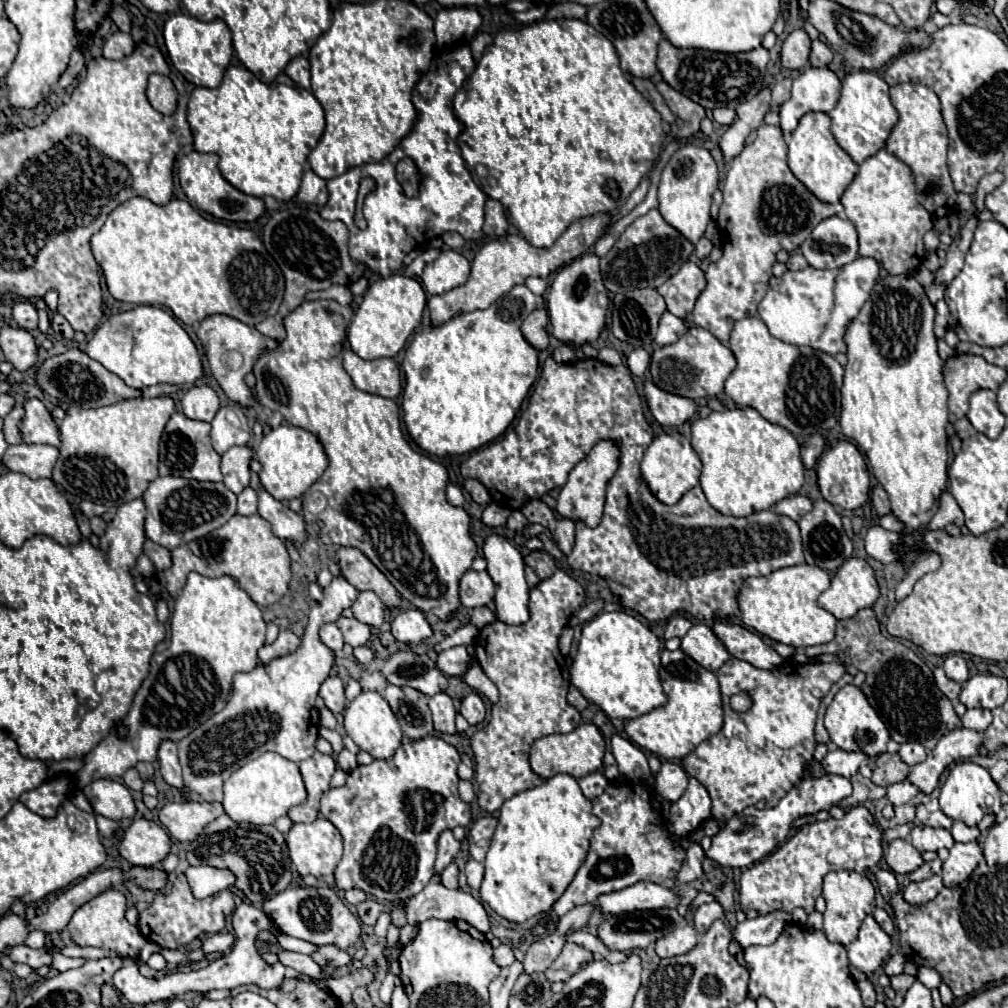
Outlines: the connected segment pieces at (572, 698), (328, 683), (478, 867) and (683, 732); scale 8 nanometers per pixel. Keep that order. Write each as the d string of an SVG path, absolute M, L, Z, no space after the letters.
M571 686L571 688L569 688L567 702L569 702L573 708L577 708L579 712L581 712L581 710L585 710L585 706L587 706L587 700L583 698L583 694L581 694L581 692L579 692L575 686Z
M327 678L321 684L319 696L323 696L325 706L333 712L333 714L341 714L345 710L345 692L343 692L343 682L339 678Z
M469 860L467 864L465 864L465 876L467 876L467 884L471 886L471 888L479 888L481 886L481 880L483 880L483 864L481 862L475 862L475 860Z
M663 650L659 674L667 676L663 680L663 690L669 698L667 704L635 720L629 720L625 724L625 732L631 742L653 752L663 760L683 760L703 740L717 734L723 726L723 704L719 682L713 672L693 662L693 658L689 658L683 650L675 652Z

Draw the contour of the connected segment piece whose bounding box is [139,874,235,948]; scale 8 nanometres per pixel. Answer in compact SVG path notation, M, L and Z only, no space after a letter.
M179 874L169 892L165 892L165 894L159 892L155 896L155 900L151 902L151 906L145 908L143 912L139 912L139 930L147 940L151 940L163 948L181 948L181 946L191 944L201 934L221 932L225 928L225 918L233 912L233 908L235 908L235 902L233 902L231 890L223 890L209 898L197 900L197 898L193 898L185 876Z

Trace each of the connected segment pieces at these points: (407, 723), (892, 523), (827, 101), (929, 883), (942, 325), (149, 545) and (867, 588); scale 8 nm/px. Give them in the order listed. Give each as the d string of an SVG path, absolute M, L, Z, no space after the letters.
M389 684L385 690L385 700L389 702L391 710L395 712L401 730L407 738L411 740L421 740L431 736L433 730L433 720L431 720L431 710L427 706L427 696L413 690L413 688L399 688Z
M892 514L885 515L878 519L878 524L889 531L900 532L903 528L895 516Z
M809 68L793 80L791 98L781 104L779 128L791 134L807 112L829 113L839 100L841 82L829 68Z
M935 874L935 876L931 876L931 878L927 878L927 880L911 882L911 884L905 888L903 896L905 896L905 900L911 902L911 904L925 904L925 902L933 900L933 898L939 894L941 888L943 888L941 876Z
M944 299L939 300L937 304L940 304L939 306L936 306L936 315L935 315L935 324L934 324L934 334L937 339L943 339L948 327L948 324L951 319L950 311L947 304Z
M145 542L145 554L153 560L155 564L155 570L157 574L161 574L161 570L169 568L171 566L171 556L169 556L169 550L163 548L163 546L157 546L155 542Z
M849 558L835 572L831 586L819 596L819 606L837 620L851 618L879 598L879 586L871 566L861 558Z

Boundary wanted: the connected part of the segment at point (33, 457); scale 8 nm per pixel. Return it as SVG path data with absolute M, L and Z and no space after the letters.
M17 444L9 446L3 456L3 466L13 472L27 474L29 478L51 478L55 462L59 458L59 448L49 444Z

